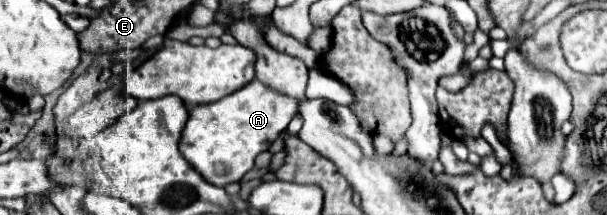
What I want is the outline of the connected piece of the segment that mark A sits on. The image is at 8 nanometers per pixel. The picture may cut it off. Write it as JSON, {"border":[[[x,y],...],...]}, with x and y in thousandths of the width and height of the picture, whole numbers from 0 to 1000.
{"border":[[[415,372],[359,474],[320,493],[293,679],[300,726],[339,847],[353,865],[395,847],[399,819],[418,781],[418,735],[445,688],[488,521],[491,484],[484,456],[465,447],[432,381]]]}

